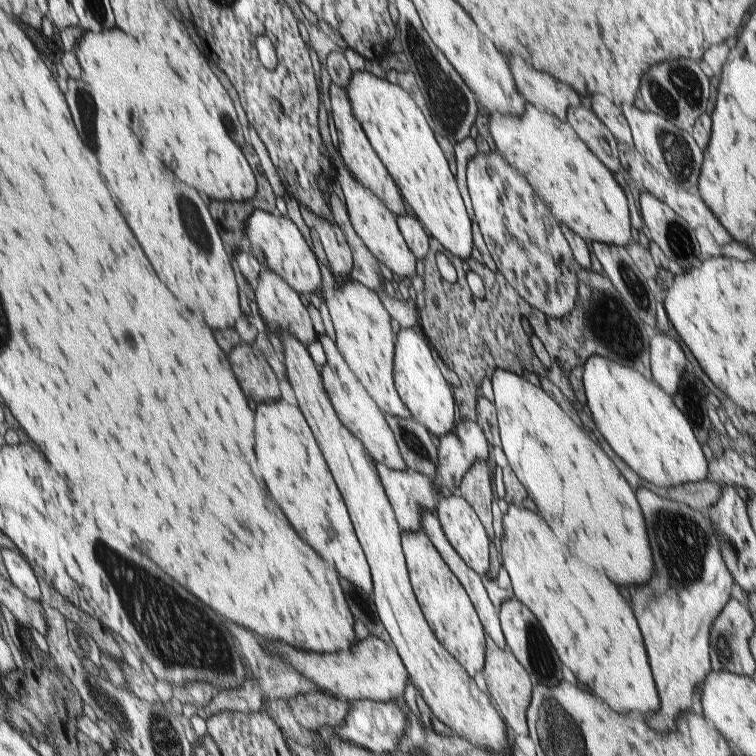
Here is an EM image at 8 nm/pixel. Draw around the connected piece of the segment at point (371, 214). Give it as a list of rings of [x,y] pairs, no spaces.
[[[343,159],[338,160],[338,164],[333,164],[337,170],[335,178],[340,182],[344,193],[344,202],[347,213],[360,240],[364,242],[366,248],[374,255],[376,260],[380,260],[385,266],[400,278],[412,278],[416,272],[416,257],[400,234],[396,226],[396,218],[392,211],[377,197],[375,193],[362,186],[353,176],[353,173],[343,164]]]

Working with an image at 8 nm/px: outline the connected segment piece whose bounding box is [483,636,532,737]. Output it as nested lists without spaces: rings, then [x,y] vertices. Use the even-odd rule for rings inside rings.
[[[486,636],[486,664],[483,670],[485,691],[492,698],[501,716],[505,718],[507,727],[514,730],[514,734],[528,736],[529,726],[526,726],[526,708],[530,704],[530,676],[524,670],[524,666],[516,660],[510,648],[500,648],[492,642],[490,636]]]

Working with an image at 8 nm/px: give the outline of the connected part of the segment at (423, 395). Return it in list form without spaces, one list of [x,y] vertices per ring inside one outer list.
[[[403,328],[396,336],[394,384],[402,402],[410,410],[412,418],[422,424],[430,434],[440,438],[454,430],[456,408],[454,408],[452,390],[446,378],[442,376],[440,368],[436,366],[436,360],[432,356],[432,350],[426,338],[412,328]]]

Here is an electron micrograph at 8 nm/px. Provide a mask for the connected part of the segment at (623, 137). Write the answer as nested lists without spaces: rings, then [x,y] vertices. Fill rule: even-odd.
[[[594,94],[592,96],[592,109],[600,122],[612,132],[614,138],[621,140],[618,141],[618,144],[622,143],[635,148],[633,136],[626,118],[624,118],[624,113],[612,100],[608,100],[602,94]]]

